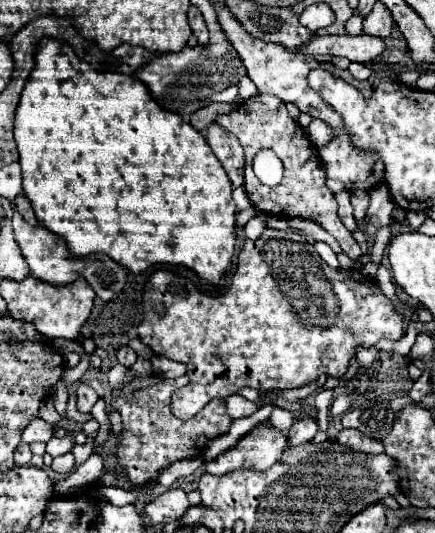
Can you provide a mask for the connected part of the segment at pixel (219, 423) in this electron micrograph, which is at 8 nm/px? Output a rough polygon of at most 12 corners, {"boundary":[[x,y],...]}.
{"boundary":[[187,375],[134,378],[111,394],[119,464],[139,488],[225,434],[223,400],[171,414]]}

